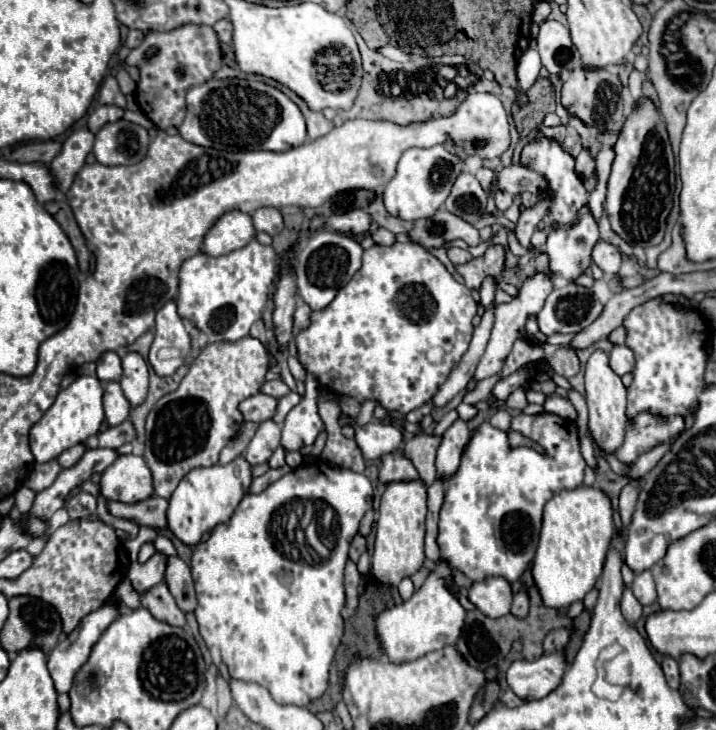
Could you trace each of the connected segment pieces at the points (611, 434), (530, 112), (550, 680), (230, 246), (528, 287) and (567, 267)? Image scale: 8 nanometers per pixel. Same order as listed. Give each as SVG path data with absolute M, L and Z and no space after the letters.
M595 350L587 360L585 370L585 388L587 388L587 406L589 406L589 430L597 442L597 446L605 452L613 452L623 444L625 438L625 422L627 422L627 388L621 382L619 374L613 374L609 366L609 354L603 350Z
M539 78L527 90L527 94L529 94L529 104L523 108L519 104L513 104L513 110L511 110L515 128L521 138L527 138L529 132L537 130L543 124L543 118L547 114L555 112L555 90L549 80Z
M553 652L545 654L537 660L517 660L507 670L507 682L511 690L527 700L545 698L551 694L559 684L567 670L567 658L565 652Z
M227 212L223 214L205 234L203 252L209 256L223 256L231 250L243 248L255 234L253 222L249 214L243 212Z
M537 274L537 276L531 276L531 278L525 280L525 284L521 286L517 298L513 298L509 304L499 304L497 306L491 338L489 338L489 344L485 348L485 354L481 356L481 360L477 364L477 370L475 370L475 376L473 376L475 380L485 380L485 378L497 376L501 372L501 366L503 366L503 362L505 362L513 342L525 334L525 320L527 320L527 316L529 314L539 314L539 310L543 308L545 298L549 296L549 292L551 292L551 278L543 276L543 274Z
M589 208L581 210L579 224L567 230L555 230L547 236L549 270L569 282L575 282L591 266L593 246L599 242L597 222Z

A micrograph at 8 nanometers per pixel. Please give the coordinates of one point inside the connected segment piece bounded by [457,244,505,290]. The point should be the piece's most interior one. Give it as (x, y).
(492, 263)

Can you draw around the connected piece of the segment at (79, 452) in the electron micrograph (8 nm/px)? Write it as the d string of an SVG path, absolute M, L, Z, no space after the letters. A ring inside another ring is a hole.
M77 444L77 446L73 446L73 448L67 448L67 450L57 458L57 462L59 462L61 468L71 468L73 464L79 462L79 458L83 456L83 452L85 452L85 444Z

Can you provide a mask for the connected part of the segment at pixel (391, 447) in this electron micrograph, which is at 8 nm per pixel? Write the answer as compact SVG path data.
M369 422L365 426L355 428L355 442L361 448L365 460L375 460L401 448L403 436L391 424Z

